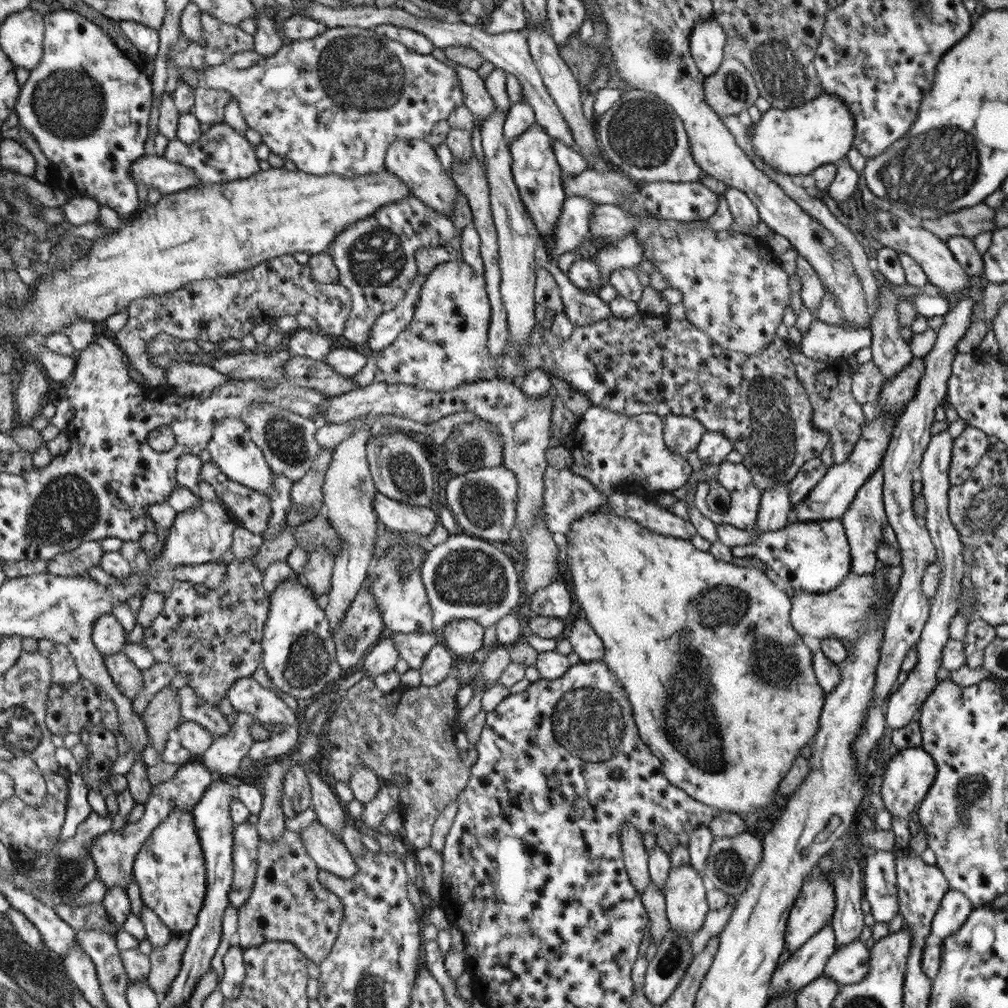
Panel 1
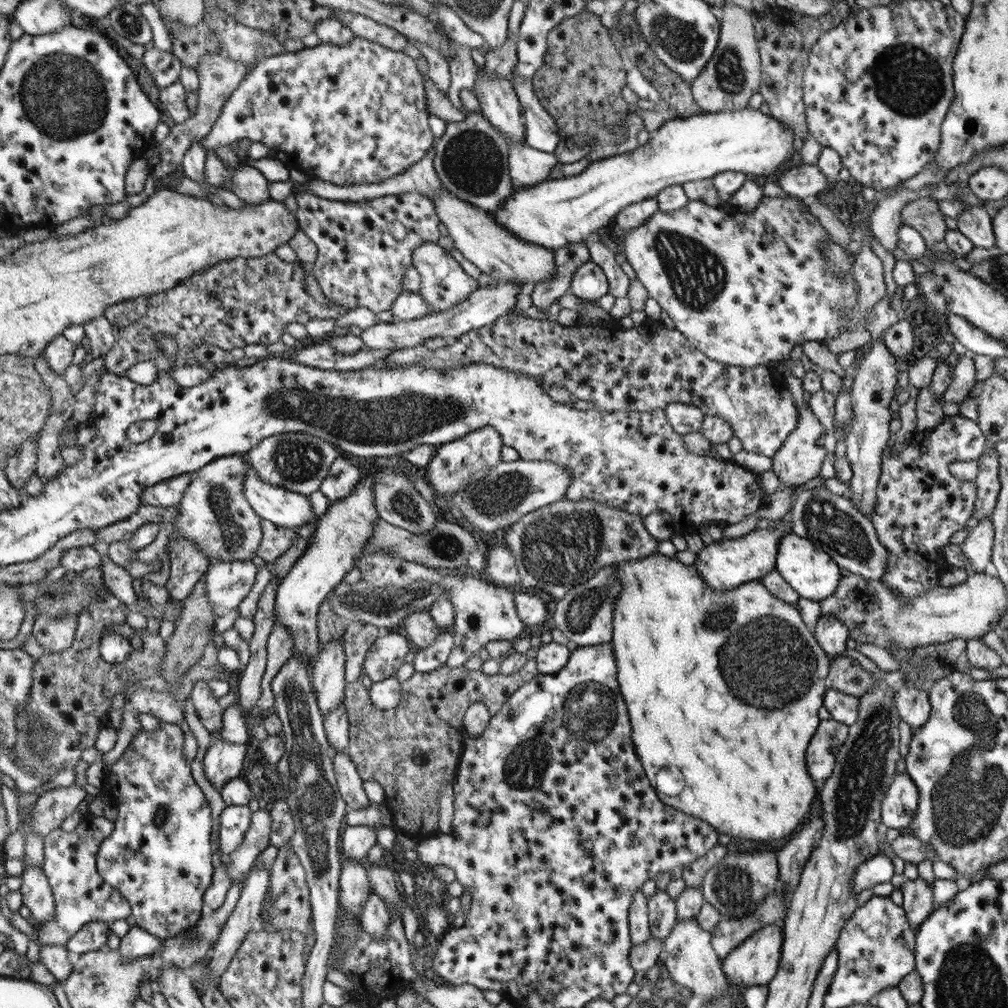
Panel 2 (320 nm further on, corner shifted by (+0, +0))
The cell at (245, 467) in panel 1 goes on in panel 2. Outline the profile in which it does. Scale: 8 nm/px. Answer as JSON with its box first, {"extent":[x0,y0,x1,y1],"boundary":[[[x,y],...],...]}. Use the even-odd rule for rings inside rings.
{"extent":[244,460,315,530],"boundary":[[[248,460],[247,462],[244,494],[261,519],[293,530],[313,520],[315,514],[312,512],[312,505],[307,495],[264,482],[258,471],[249,464]]]}

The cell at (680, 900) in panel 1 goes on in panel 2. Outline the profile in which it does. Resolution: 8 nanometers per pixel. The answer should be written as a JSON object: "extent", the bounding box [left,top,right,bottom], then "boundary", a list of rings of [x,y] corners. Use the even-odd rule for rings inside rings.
{"extent":[663,919,729,1002],"boundary":[[[695,919],[677,921],[668,938],[663,940],[663,953],[663,960],[671,978],[676,984],[685,986],[702,1002],[719,998],[729,990],[729,982],[722,970],[721,960],[712,948],[712,932],[700,928]]]}

